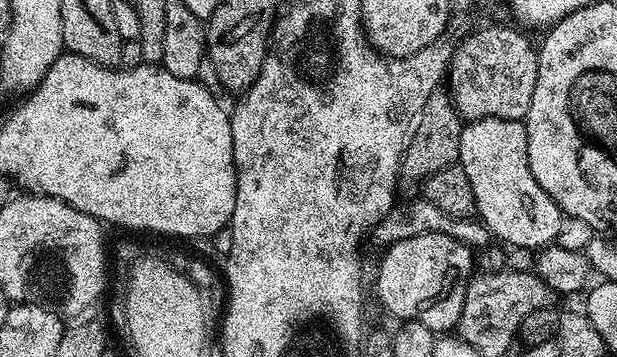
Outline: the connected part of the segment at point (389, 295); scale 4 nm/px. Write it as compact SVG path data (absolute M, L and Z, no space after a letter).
M427 233L388 245L384 253L387 254L384 255L383 262L377 265L377 272L374 274L373 292L378 298L378 304L384 310L387 308L393 316L399 317L400 322L420 321L436 335L454 330L461 319L461 307L465 303L467 285L473 280L477 269L473 249L447 234Z

